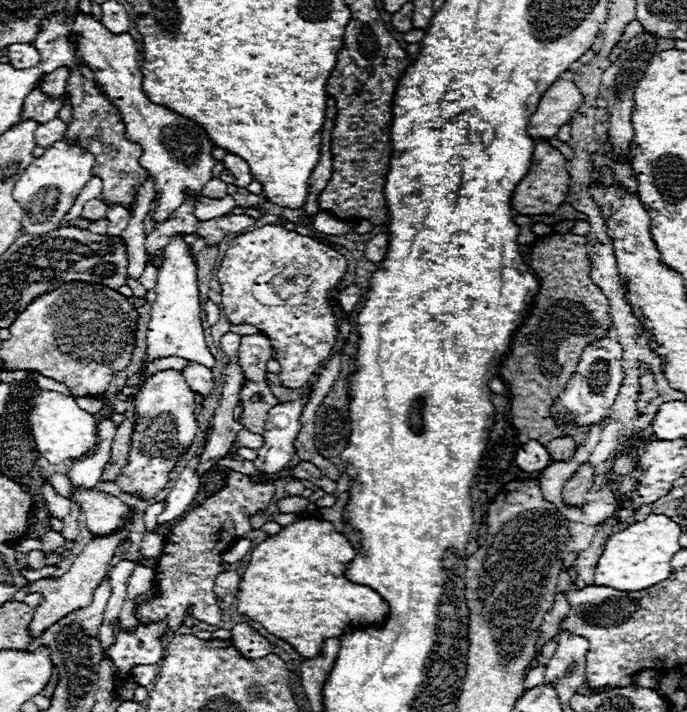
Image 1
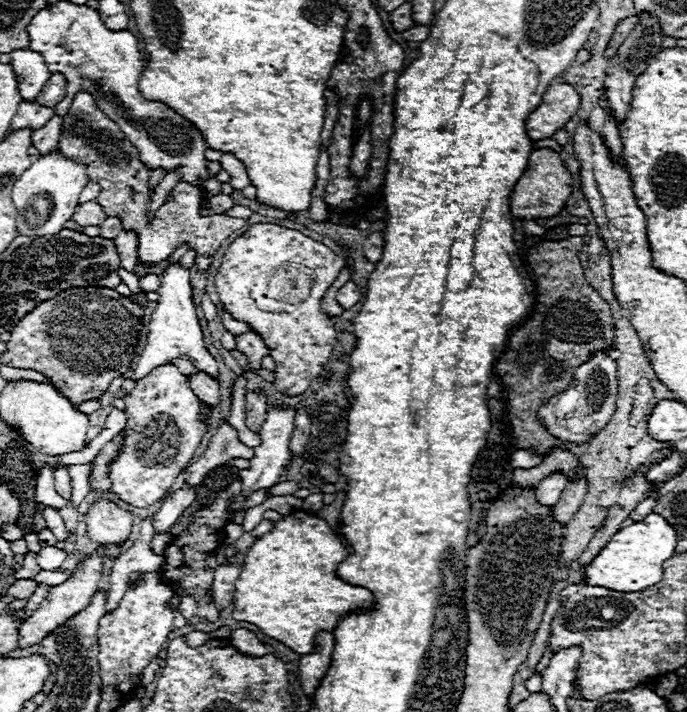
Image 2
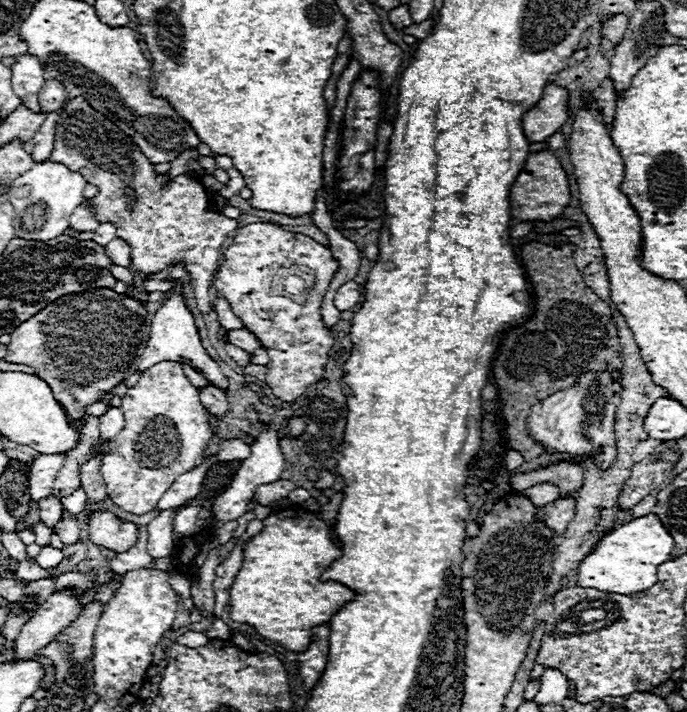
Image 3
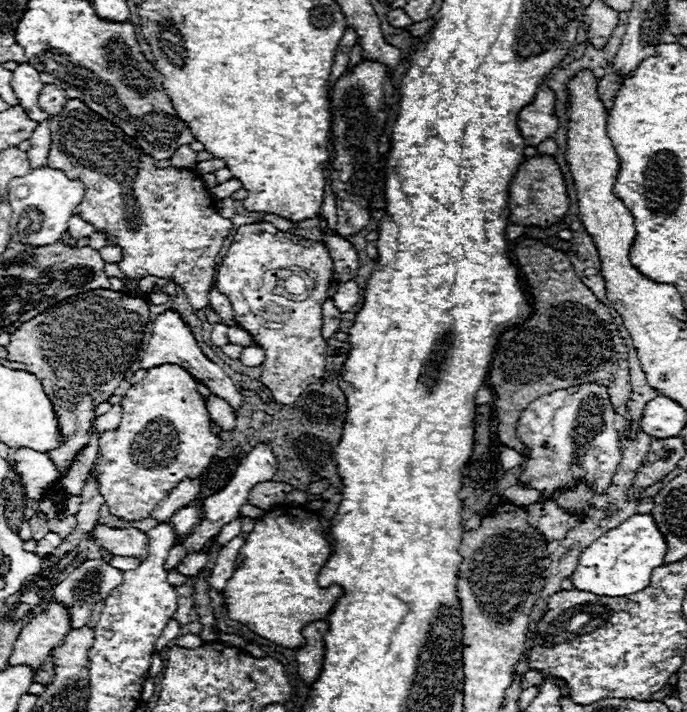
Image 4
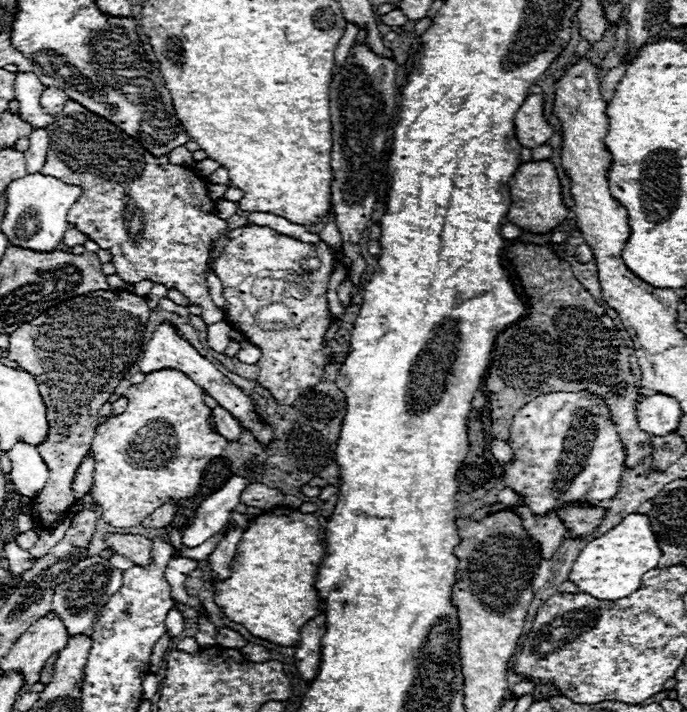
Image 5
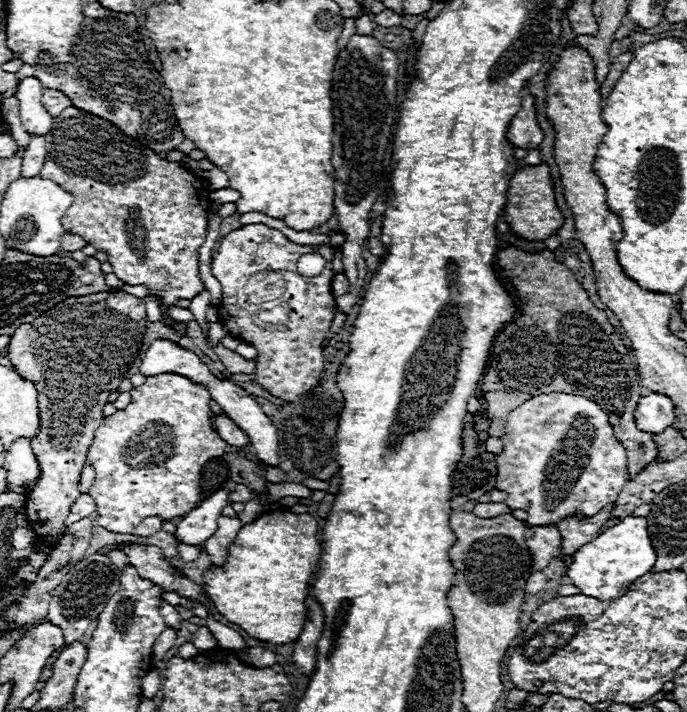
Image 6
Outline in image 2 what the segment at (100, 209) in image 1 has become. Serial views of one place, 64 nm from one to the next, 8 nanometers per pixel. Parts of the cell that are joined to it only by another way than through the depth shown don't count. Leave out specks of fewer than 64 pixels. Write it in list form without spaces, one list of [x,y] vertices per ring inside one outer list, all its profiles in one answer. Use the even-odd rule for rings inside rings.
[[[90,200],[76,208],[72,220],[78,222],[80,226],[100,226],[106,220],[106,214],[104,214],[104,210],[100,210],[98,202]]]

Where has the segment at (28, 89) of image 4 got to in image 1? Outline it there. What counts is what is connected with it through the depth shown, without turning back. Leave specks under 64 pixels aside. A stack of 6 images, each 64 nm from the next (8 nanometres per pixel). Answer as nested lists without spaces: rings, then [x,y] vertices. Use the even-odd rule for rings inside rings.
[[[12,44],[6,48],[6,56],[10,58],[10,64],[18,70],[32,68],[40,60],[40,52],[34,48],[34,44]]]

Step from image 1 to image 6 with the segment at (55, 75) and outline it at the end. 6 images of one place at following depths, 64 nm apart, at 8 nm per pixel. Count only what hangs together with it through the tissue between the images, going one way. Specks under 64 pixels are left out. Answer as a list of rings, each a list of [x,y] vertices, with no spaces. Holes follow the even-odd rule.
[[[44,88],[44,94],[42,94],[42,106],[48,110],[48,114],[52,116],[58,116],[64,108],[68,108],[72,102],[70,98],[60,92],[60,90],[50,90],[50,88]]]

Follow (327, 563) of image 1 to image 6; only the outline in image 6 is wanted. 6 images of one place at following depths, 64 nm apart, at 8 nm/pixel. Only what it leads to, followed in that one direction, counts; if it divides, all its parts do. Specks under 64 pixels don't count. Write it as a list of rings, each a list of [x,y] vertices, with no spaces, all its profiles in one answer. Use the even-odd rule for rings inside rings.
[[[270,512],[244,524],[224,568],[212,566],[204,574],[204,588],[216,610],[256,640],[270,644],[294,642],[308,616],[306,596],[322,556],[316,530],[314,516],[292,512]]]

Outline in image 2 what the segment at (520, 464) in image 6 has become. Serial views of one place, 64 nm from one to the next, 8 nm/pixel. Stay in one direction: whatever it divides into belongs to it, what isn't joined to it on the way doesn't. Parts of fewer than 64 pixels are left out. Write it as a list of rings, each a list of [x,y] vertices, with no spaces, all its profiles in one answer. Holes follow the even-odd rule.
[[[596,352],[588,362],[576,368],[570,386],[556,394],[548,404],[540,408],[540,420],[564,444],[592,440],[610,420],[616,408],[618,396],[618,362],[608,352]]]

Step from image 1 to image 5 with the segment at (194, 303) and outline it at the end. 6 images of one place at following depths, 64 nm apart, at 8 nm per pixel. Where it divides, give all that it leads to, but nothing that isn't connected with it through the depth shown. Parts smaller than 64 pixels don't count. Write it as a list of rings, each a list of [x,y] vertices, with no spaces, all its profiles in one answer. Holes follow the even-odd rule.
[[[162,322],[152,340],[148,342],[148,350],[144,352],[142,356],[142,364],[140,364],[140,370],[144,374],[152,372],[152,370],[162,370],[162,368],[176,368],[176,370],[184,370],[184,374],[188,374],[196,384],[200,384],[214,400],[218,400],[220,406],[228,406],[228,410],[232,410],[232,414],[236,414],[236,418],[242,422],[242,426],[246,426],[262,444],[268,444],[272,440],[272,428],[266,428],[254,414],[252,410],[252,402],[250,398],[238,388],[234,386],[214,364],[210,364],[188,340],[184,340],[182,336],[178,336],[176,328],[168,322]]]

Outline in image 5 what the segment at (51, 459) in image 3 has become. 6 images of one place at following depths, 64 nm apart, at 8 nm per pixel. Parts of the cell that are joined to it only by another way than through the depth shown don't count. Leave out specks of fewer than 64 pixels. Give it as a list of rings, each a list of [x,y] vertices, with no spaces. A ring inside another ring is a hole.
[[[22,442],[8,452],[8,458],[12,462],[10,480],[14,482],[16,490],[22,496],[34,498],[50,478],[50,470],[46,462],[42,460],[42,456],[34,446],[26,446]]]

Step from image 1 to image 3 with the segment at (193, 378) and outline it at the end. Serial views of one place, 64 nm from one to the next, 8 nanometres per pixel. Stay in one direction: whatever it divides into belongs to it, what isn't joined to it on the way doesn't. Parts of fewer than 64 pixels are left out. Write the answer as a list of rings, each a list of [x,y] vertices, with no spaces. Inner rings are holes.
[[[208,384],[206,388],[198,388],[198,394],[200,394],[200,402],[202,406],[216,414],[216,416],[222,416],[226,410],[228,410],[228,402],[226,402],[226,396],[222,390],[218,390],[216,386]]]

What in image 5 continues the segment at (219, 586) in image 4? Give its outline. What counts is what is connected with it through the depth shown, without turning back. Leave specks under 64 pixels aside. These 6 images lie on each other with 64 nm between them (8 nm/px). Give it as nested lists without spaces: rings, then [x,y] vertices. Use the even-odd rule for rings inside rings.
[[[234,528],[216,548],[214,552],[208,556],[210,564],[212,564],[212,580],[226,580],[230,576],[230,564],[236,556],[236,548],[238,548],[238,542],[242,540],[242,530],[240,528]]]

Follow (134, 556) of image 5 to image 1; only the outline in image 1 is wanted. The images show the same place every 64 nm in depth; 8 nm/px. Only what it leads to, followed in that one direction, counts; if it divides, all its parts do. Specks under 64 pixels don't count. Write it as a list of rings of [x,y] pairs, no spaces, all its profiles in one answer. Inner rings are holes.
[[[80,486],[72,488],[70,500],[82,508],[92,534],[112,534],[112,530],[118,530],[124,524],[126,506],[112,494]]]

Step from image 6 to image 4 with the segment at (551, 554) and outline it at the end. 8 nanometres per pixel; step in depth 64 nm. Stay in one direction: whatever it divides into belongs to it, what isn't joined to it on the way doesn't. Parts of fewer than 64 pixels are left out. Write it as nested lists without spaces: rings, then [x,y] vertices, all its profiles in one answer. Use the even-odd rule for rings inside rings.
[[[554,500],[546,504],[530,504],[528,506],[528,522],[536,526],[538,530],[544,530],[544,536],[548,542],[564,538],[564,534],[570,530],[568,526],[570,514],[562,510]]]

